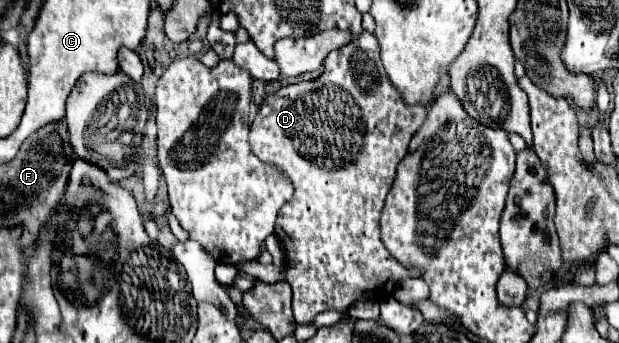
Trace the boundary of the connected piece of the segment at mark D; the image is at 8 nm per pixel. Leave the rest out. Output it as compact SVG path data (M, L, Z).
M369 32L357 36L349 46L333 50L325 60L325 70L313 82L297 82L269 94L249 132L253 154L271 164L293 182L295 194L277 216L277 226L283 228L285 274L293 290L293 316L297 324L311 322L319 312L345 312L361 298L391 294L395 284L407 278L419 278L417 268L405 268L385 250L379 234L379 216L385 196L393 184L395 168L407 154L407 146L425 122L425 106L407 106L401 94L393 88L381 58L377 38Z

